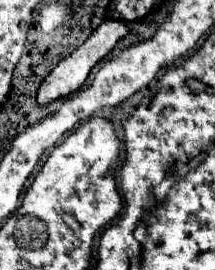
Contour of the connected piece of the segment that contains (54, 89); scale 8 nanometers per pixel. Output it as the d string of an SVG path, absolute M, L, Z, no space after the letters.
M106 19L70 57L62 59L62 61L52 69L52 73L42 81L42 85L40 85L40 89L38 89L38 103L50 103L50 101L56 101L58 97L64 97L64 95L70 95L70 93L78 91L78 89L84 85L90 69L92 69L98 61L102 61L104 55L108 55L108 53L114 49L114 45L116 45L122 37L126 37L126 35L128 35L128 27L126 27L124 21L110 21L110 19Z

